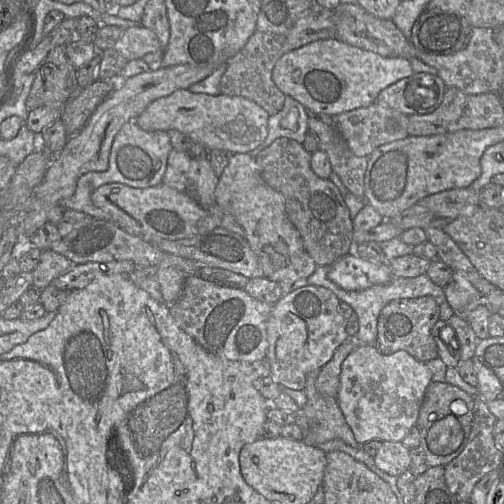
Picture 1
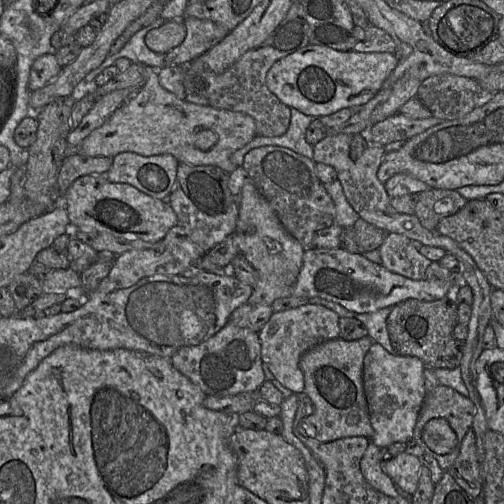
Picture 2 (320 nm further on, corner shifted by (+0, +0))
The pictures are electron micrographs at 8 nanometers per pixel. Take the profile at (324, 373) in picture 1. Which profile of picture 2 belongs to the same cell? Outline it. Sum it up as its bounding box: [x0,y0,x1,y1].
[297,336,373,442]

